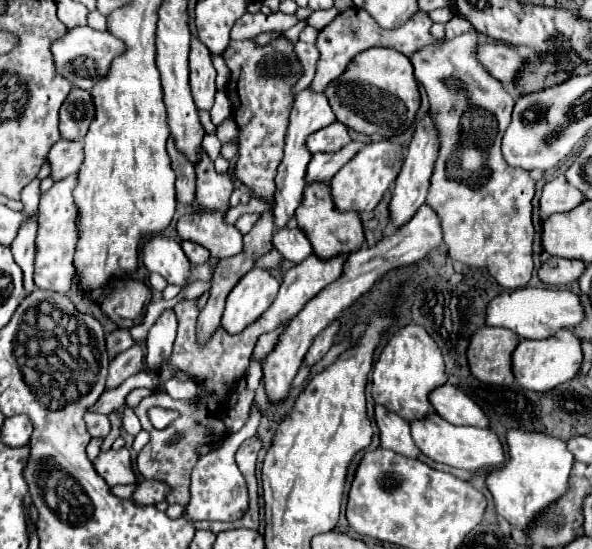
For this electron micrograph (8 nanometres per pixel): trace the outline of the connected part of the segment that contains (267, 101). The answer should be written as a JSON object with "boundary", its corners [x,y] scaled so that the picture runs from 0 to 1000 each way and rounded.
{"boundary":[[[478,60],[451,82],[434,82],[427,71],[390,75],[377,107],[390,126],[383,177],[390,184],[394,217],[404,228],[407,257],[397,326],[421,337],[431,355],[461,370],[461,326],[468,319],[468,301],[478,290],[478,253],[495,188],[495,158],[505,148],[512,122],[498,100],[498,82]]]}

